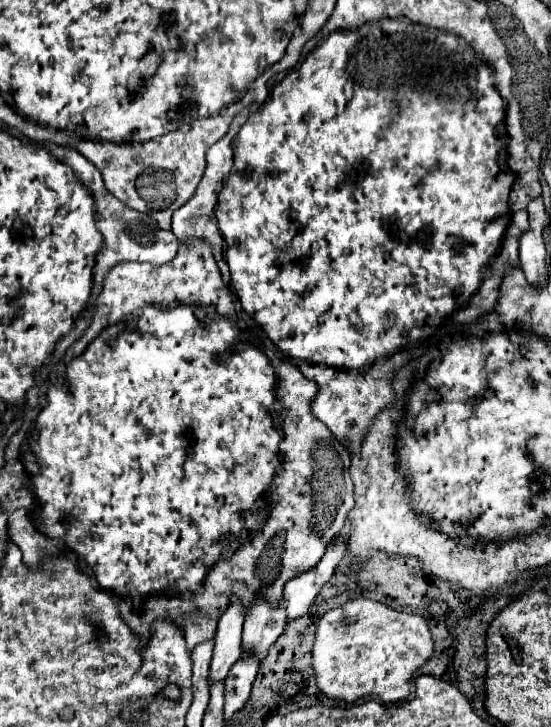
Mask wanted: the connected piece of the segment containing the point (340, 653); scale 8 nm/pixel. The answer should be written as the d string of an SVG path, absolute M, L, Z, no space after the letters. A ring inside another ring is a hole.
M354 599L320 617L316 641L312 647L312 669L320 693L332 701L338 699L350 703L360 697L378 697L384 703L394 703L408 697L414 673L418 671L418 667L432 659L432 653L434 641L424 617L394 611L392 607L372 599Z

